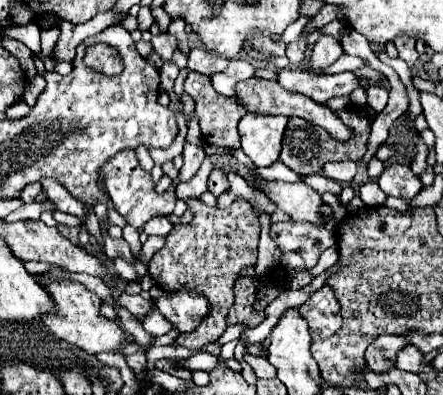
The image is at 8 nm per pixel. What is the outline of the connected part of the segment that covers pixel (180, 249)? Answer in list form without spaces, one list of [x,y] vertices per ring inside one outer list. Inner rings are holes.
[[[237,198],[231,206],[227,208],[211,208],[209,212],[201,212],[203,204],[193,200],[193,220],[191,224],[177,224],[169,236],[165,238],[165,246],[153,254],[149,260],[149,274],[155,282],[155,286],[163,292],[197,292],[203,294],[209,300],[209,314],[201,320],[201,324],[195,328],[195,332],[189,334],[179,334],[171,346],[185,346],[193,352],[199,352],[203,346],[215,342],[227,328],[227,312],[233,306],[233,286],[235,280],[241,272],[241,268],[247,268],[249,264],[257,262],[257,246],[259,246],[259,218],[253,212],[251,204],[245,198]]]

